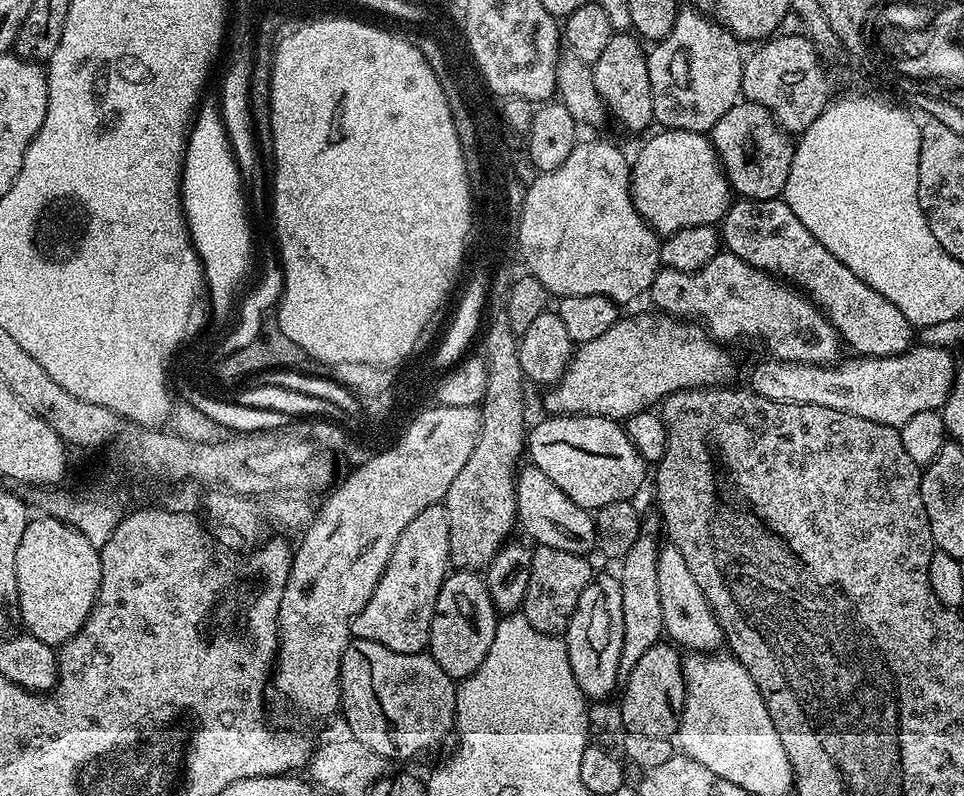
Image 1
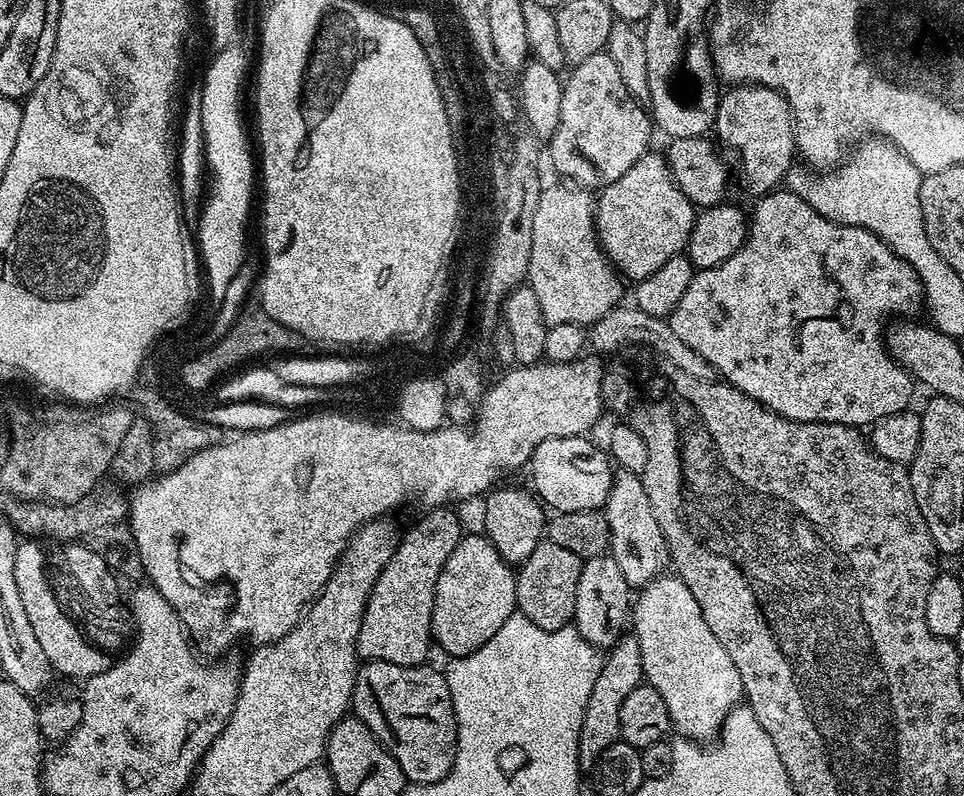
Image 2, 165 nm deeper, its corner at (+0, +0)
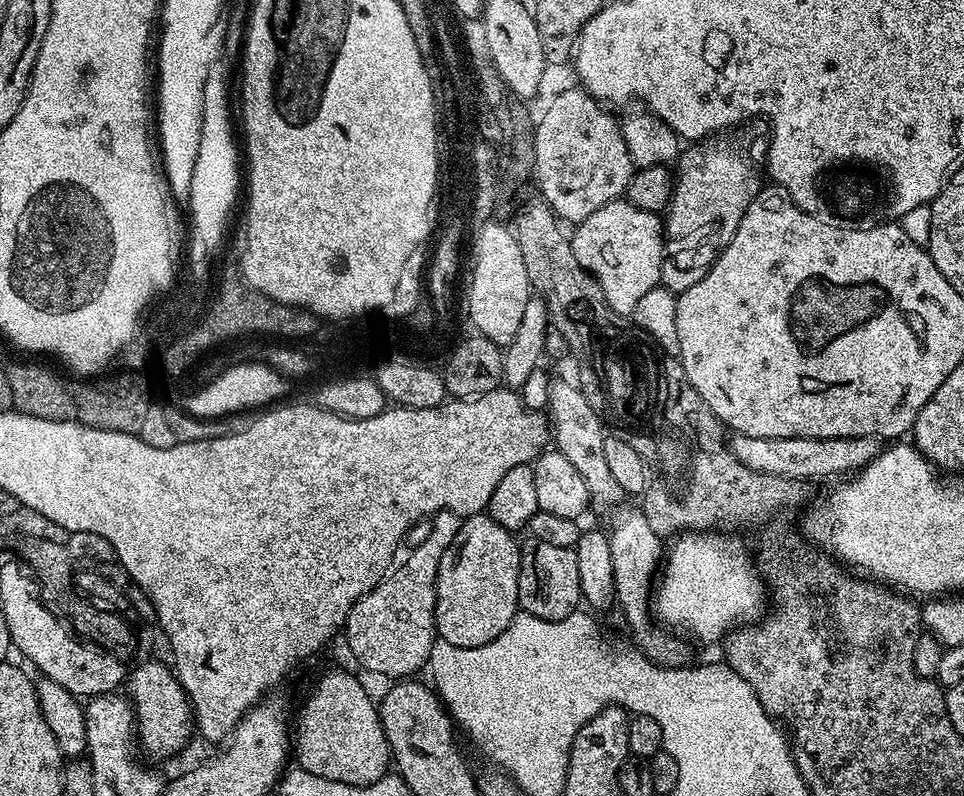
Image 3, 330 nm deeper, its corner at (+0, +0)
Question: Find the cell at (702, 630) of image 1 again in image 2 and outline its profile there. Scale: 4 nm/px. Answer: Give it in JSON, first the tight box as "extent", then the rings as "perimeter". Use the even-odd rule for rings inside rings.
{"extent":[602,470,669,589],"perimeter":[[[620,470],[613,475],[612,489],[602,511],[610,526],[610,555],[622,570],[630,589],[643,588],[669,567],[668,543],[662,534],[662,526],[658,526],[658,518],[654,518],[654,510],[650,510],[646,486],[637,473]]]}

